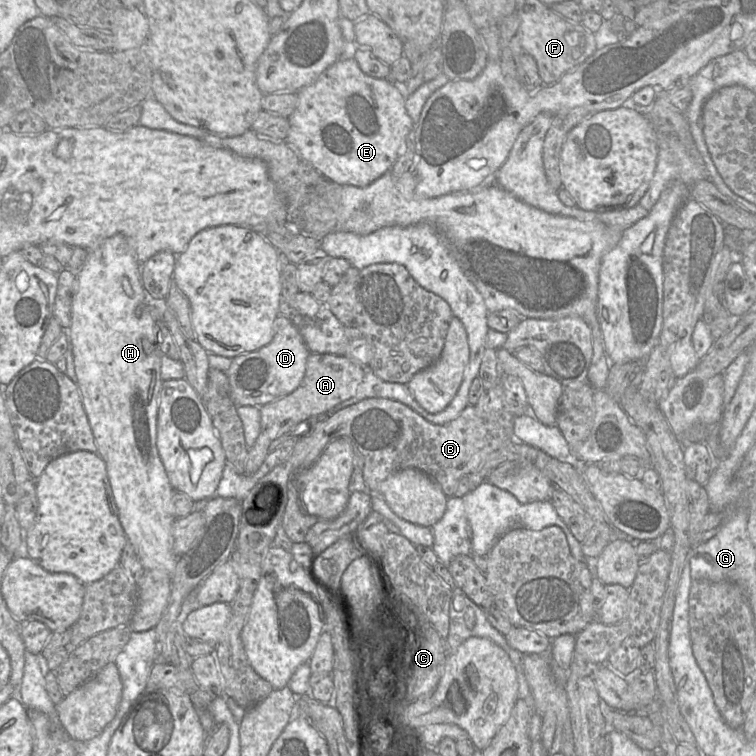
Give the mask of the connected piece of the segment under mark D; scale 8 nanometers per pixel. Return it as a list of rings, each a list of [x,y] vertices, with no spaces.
[[[278,315],[272,341],[258,350],[233,358],[225,372],[232,401],[237,406],[261,407],[292,393],[304,379],[310,353],[296,326],[287,317]]]

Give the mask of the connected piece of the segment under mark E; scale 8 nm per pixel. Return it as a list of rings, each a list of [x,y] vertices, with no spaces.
[[[342,57],[313,83],[298,93],[298,104],[289,117],[286,142],[327,181],[365,187],[389,172],[411,138],[415,123],[405,108],[406,96],[393,82],[365,74],[353,57]]]

